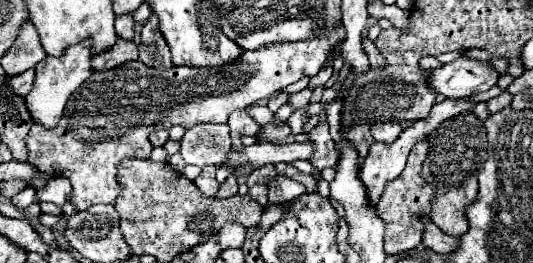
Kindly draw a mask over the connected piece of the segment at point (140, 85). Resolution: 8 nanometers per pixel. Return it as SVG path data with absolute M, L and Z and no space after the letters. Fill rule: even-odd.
M344 27L336 29L332 37L312 37L312 41L280 41L280 45L264 45L254 51L244 51L240 61L232 61L232 65L224 65L224 69L192 69L192 67L172 67L172 71L158 71L140 61L126 63L118 69L110 69L104 73L94 73L72 93L60 123L54 129L44 129L42 125L32 125L26 149L28 159L26 163L34 165L40 173L62 175L70 179L72 193L68 201L74 205L76 211L84 211L96 203L116 203L120 193L120 185L116 181L116 169L122 159L148 159L152 145L148 141L150 131L154 129L170 129L172 125L192 127L196 123L226 123L228 115L234 109L246 109L256 101L270 99L286 85L296 83L302 77L314 77L324 61L328 59L328 49L338 45L344 39Z

